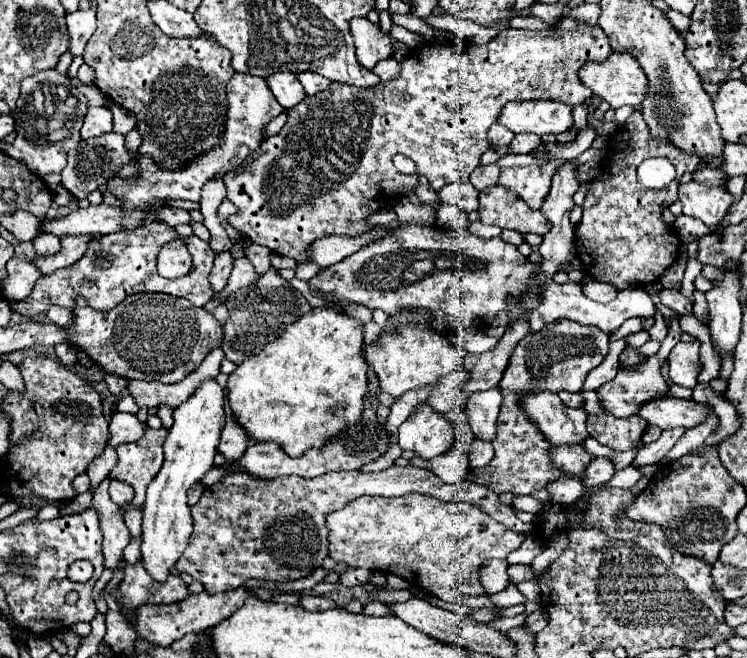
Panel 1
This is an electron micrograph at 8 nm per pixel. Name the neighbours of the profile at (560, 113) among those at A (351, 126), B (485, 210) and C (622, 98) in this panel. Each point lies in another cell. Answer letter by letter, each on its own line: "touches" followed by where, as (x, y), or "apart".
A: touches (533, 99)
B: apart
C: apart

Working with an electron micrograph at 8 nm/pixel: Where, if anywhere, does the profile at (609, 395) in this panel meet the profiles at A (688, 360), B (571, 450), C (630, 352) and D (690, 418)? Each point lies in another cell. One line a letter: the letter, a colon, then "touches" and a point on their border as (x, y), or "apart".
A: touches (671, 350)
B: apart
C: touches (634, 368)
D: touches (650, 399)

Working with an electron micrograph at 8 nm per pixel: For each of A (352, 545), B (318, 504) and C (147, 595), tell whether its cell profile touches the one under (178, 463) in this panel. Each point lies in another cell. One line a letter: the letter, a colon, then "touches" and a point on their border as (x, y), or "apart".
A: apart
B: touches (189, 536)
C: touches (151, 575)

